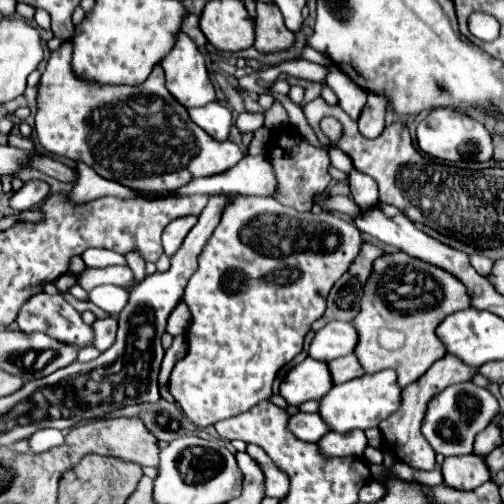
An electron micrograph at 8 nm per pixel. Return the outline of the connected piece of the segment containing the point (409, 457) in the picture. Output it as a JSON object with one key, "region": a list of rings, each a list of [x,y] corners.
{"region":[[[448,353],[448,355],[444,355],[444,359],[436,361],[416,383],[412,383],[412,385],[408,385],[404,389],[404,399],[402,399],[400,407],[396,409],[396,415],[390,415],[388,419],[384,419],[378,425],[384,439],[386,439],[386,443],[390,445],[390,449],[394,451],[394,455],[400,461],[404,461],[404,463],[408,463],[408,465],[412,465],[416,469],[428,469],[428,471],[436,467],[436,453],[432,451],[432,447],[428,447],[428,441],[424,439],[424,435],[420,431],[420,425],[422,425],[422,419],[424,419],[424,413],[426,413],[426,405],[434,395],[438,395],[446,387],[462,383],[462,381],[470,381],[470,377],[474,373],[476,373],[474,369],[470,369],[458,357]]]}

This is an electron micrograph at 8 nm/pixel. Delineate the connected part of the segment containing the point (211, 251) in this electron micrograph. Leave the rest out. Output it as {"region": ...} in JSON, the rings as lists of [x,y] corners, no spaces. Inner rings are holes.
{"region":[[[238,197],[238,199],[232,199],[230,205],[224,209],[222,213],[222,221],[220,221],[220,227],[218,231],[214,231],[214,235],[210,237],[208,245],[204,247],[200,259],[198,259],[198,271],[190,277],[186,289],[184,289],[184,303],[190,307],[192,311],[192,323],[190,323],[190,329],[186,333],[186,341],[188,341],[188,353],[186,357],[176,363],[172,375],[170,375],[170,393],[172,397],[176,399],[176,403],[180,405],[180,409],[184,411],[184,415],[198,427],[208,427],[208,425],[214,425],[216,421],[220,419],[228,419],[228,417],[234,417],[238,413],[244,413],[248,409],[252,409],[256,403],[268,399],[272,395],[272,381],[278,373],[278,369],[282,365],[286,365],[288,361],[292,361],[300,351],[302,351],[302,343],[304,343],[304,337],[306,333],[310,331],[310,325],[322,317],[324,309],[326,309],[326,297],[332,289],[332,285],[342,277],[344,271],[348,271],[350,263],[354,261],[354,257],[358,255],[358,249],[360,245],[364,243],[360,231],[334,217],[332,213],[324,211],[320,215],[314,215],[314,213],[300,213],[292,207],[284,207],[280,205],[278,201],[270,199],[270,197]]]}

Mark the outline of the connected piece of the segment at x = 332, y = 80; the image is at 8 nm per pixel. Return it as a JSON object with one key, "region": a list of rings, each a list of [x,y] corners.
{"region":[[[334,65],[327,68],[329,72],[325,79],[326,84],[338,95],[340,107],[352,117],[352,121],[358,121],[368,99],[366,91],[356,87],[356,83],[352,83],[352,79],[348,79],[348,75],[344,75]]]}

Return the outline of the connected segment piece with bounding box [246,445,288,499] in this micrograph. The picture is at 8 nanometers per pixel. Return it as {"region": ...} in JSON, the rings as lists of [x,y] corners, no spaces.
{"region":[[[248,445],[246,453],[260,465],[260,469],[264,471],[266,477],[266,495],[268,497],[278,497],[282,499],[288,493],[288,477],[272,463],[272,459],[260,451],[258,445]]]}

